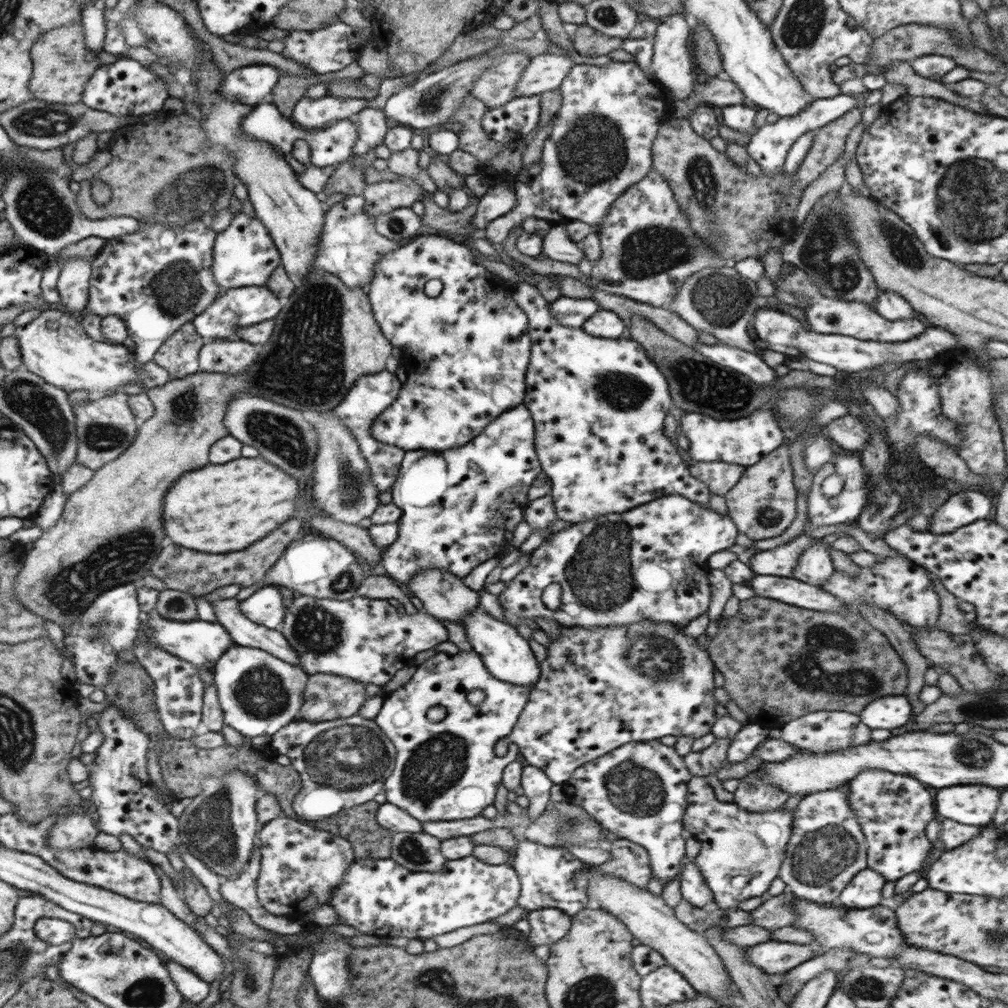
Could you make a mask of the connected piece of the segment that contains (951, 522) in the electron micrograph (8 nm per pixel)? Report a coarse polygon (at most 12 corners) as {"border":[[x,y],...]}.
{"border":[[960,491],[930,517],[946,534],[992,515],[983,491]]}

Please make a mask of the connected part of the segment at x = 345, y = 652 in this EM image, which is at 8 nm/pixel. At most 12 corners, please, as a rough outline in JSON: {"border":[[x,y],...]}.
{"border":[[296,595],[280,631],[309,676],[381,688],[449,641],[426,610]]}

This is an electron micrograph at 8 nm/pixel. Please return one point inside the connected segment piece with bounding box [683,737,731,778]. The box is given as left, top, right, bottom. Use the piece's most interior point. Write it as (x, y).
(709, 761)

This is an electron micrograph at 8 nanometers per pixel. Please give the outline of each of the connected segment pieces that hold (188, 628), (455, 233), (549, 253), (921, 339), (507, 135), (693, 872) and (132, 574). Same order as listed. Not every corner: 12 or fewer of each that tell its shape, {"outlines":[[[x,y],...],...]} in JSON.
{"outlines":[[[144,615],[147,641],[199,667],[234,645],[218,622]],[[424,191],[419,200],[425,214],[425,231],[459,240],[474,235],[469,222],[480,198],[472,195],[464,213],[441,208],[433,193]],[[552,224],[543,238],[541,258],[578,266],[586,252]],[[758,307],[768,348],[861,374],[884,362],[933,361],[959,336],[927,328],[904,342],[807,330],[782,310]],[[541,95],[490,107],[482,128],[492,140],[524,139],[540,120]],[[692,860],[682,869],[682,898],[694,906],[711,909],[713,892]],[[310,272],[242,374],[143,392],[126,452],[70,494],[14,594],[74,624],[150,573],[162,498],[252,393],[330,412],[393,345]]]}

